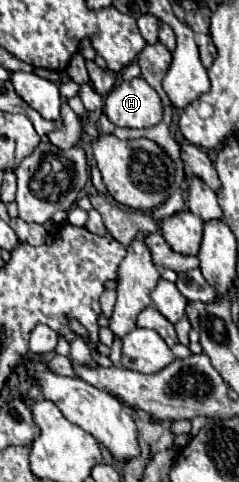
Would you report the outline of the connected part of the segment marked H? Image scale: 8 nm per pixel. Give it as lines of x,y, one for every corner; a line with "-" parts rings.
142,78
120,82
104,100
108,120
120,128
150,128
162,122
160,96

